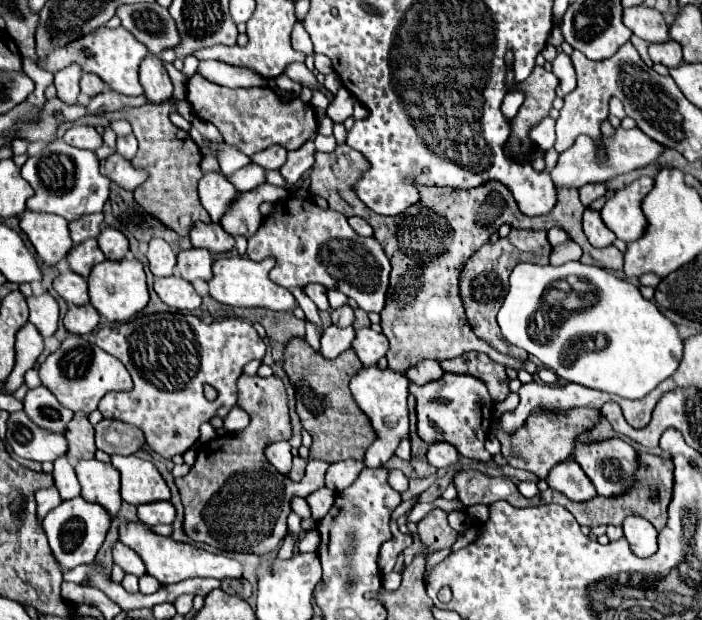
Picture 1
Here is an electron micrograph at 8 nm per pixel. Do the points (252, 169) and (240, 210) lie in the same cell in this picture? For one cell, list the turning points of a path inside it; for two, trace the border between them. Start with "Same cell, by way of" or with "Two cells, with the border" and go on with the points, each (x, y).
Two cells, with the border (238, 191), (247, 192), (248, 190), (254, 189), (256, 186), (259, 186), (260, 184), (267, 182)

